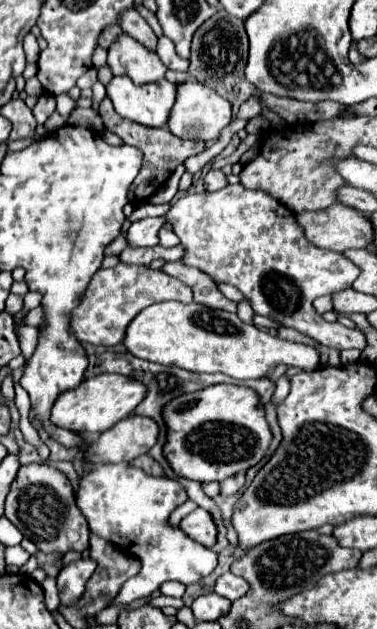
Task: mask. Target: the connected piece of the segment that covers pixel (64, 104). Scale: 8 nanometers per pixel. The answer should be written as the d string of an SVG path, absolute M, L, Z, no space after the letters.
M63 93L63 95L57 95L55 101L57 101L57 113L61 113L63 117L69 117L69 113L75 107L75 99L71 99L69 93Z

